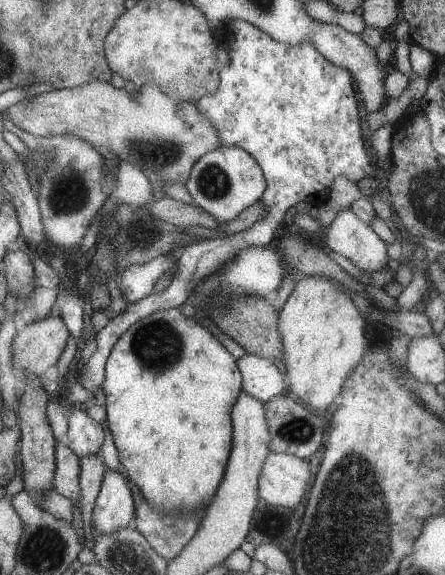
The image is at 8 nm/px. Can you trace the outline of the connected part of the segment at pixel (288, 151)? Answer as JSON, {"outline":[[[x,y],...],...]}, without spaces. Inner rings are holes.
{"outline":[[[237,18],[230,19],[225,29],[231,31],[231,35],[233,35],[229,38],[229,65],[220,66],[218,88],[213,93],[205,94],[199,99],[198,110],[214,123],[221,146],[241,146],[261,166],[266,186],[258,203],[264,210],[264,216],[239,233],[190,243],[181,253],[177,271],[167,289],[127,304],[121,313],[105,325],[101,331],[98,331],[97,349],[88,361],[83,362],[80,373],[80,383],[87,391],[94,393],[96,389],[102,388],[106,378],[106,361],[109,359],[111,350],[131,325],[157,310],[168,310],[181,306],[188,299],[188,295],[193,295],[192,291],[199,282],[209,279],[209,275],[218,273],[218,269],[234,258],[234,253],[240,249],[269,245],[271,240],[279,235],[285,214],[295,203],[299,203],[301,206],[309,203],[319,206],[326,203],[330,197],[333,181],[341,175],[345,175],[349,181],[356,184],[360,180],[368,179],[369,182],[376,185],[380,178],[377,161],[373,158],[371,149],[365,147],[361,134],[359,105],[357,104],[359,97],[355,94],[354,79],[348,69],[325,59],[325,56],[321,55],[309,40],[297,42],[295,45],[281,43],[261,31],[256,25]]]}

